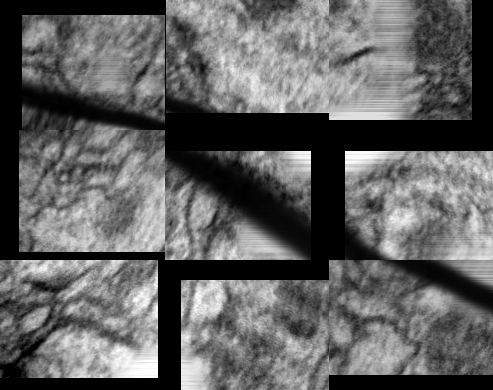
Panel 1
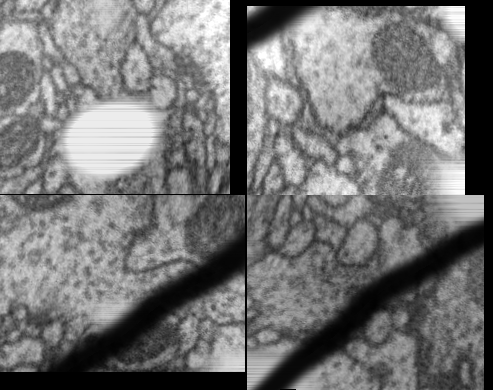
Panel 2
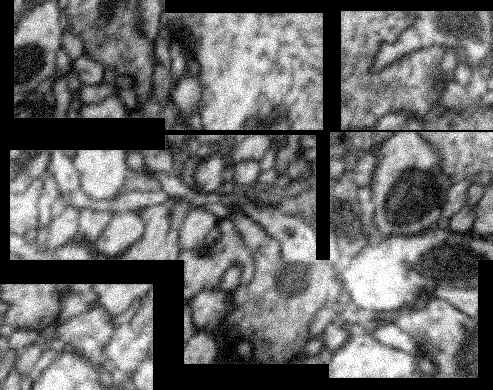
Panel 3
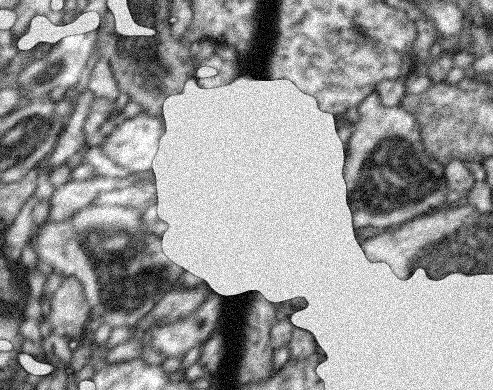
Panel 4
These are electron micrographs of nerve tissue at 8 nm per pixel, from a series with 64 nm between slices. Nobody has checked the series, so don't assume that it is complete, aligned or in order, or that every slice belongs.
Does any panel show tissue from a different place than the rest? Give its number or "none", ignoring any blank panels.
none

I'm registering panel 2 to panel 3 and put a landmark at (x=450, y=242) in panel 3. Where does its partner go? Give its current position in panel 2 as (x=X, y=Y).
(x=406, y=24)

